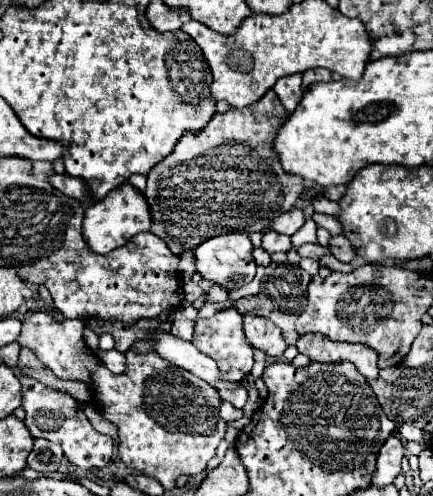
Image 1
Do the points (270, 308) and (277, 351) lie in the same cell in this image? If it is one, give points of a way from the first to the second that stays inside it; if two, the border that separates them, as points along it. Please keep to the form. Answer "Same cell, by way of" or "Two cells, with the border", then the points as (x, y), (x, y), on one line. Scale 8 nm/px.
Two cells, with the border (243, 316), (254, 314), (266, 317), (266, 319), (275, 323), (282, 330), (287, 346)

